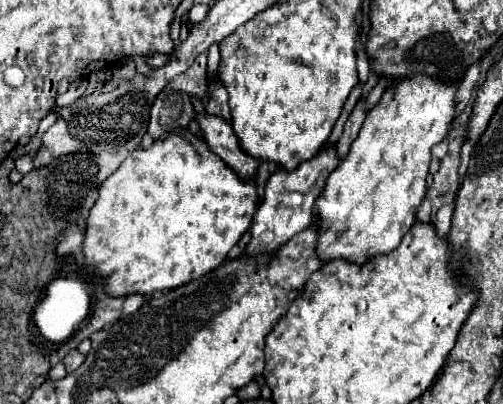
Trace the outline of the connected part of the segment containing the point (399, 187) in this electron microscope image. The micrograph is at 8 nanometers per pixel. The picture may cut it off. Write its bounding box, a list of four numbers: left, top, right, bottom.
[315,74,457,266]

